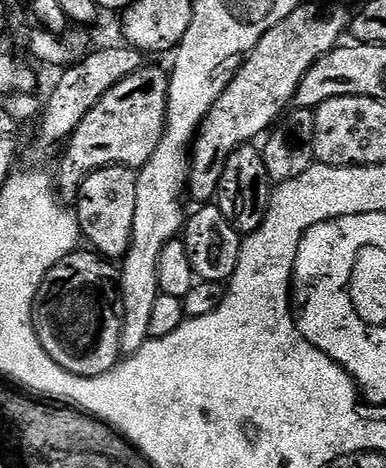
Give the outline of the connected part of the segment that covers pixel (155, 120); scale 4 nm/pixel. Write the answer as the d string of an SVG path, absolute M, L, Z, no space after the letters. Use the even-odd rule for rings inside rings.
M142 66L137 72L118 82L118 86L111 88L98 102L98 106L94 106L94 110L90 110L90 114L86 114L86 118L78 122L74 134L66 142L68 153L60 164L60 180L58 176L58 192L65 201L75 201L80 192L81 182L94 170L105 168L108 164L121 164L139 170L146 162L150 162L154 150L158 150L158 142L164 133L168 109L168 78L169 73L165 69L163 72L160 68Z

